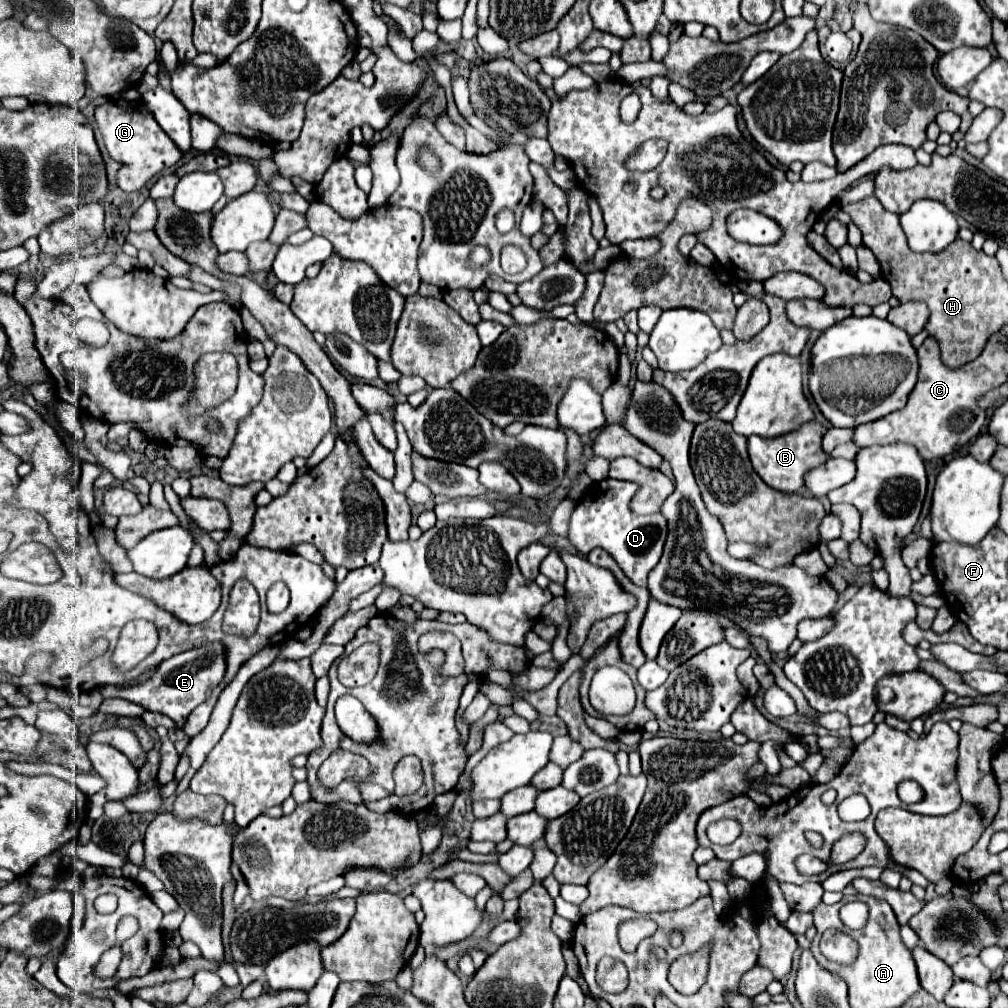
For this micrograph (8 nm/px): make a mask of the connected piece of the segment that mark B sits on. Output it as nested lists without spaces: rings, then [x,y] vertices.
[[[810,421],[804,423],[798,431],[774,439],[764,439],[758,435],[748,437],[748,455],[754,471],[766,485],[784,493],[798,493],[804,487],[804,475],[828,459],[820,443],[822,443],[822,425],[818,421]]]

